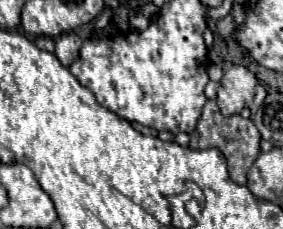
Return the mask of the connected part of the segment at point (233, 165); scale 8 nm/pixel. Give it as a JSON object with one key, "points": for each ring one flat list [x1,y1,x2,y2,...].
{"points":[[216,101,206,103,204,107,204,117,198,121,196,131,190,135,190,149,208,149,208,147,216,147,222,151,222,155,226,157,226,165,228,165,228,173,230,179,238,185,246,185,246,173,252,167,252,163,256,161,258,153,260,153,260,133,256,129,256,125,250,119,242,119,240,115,232,115,232,117,224,117,216,105]]}

